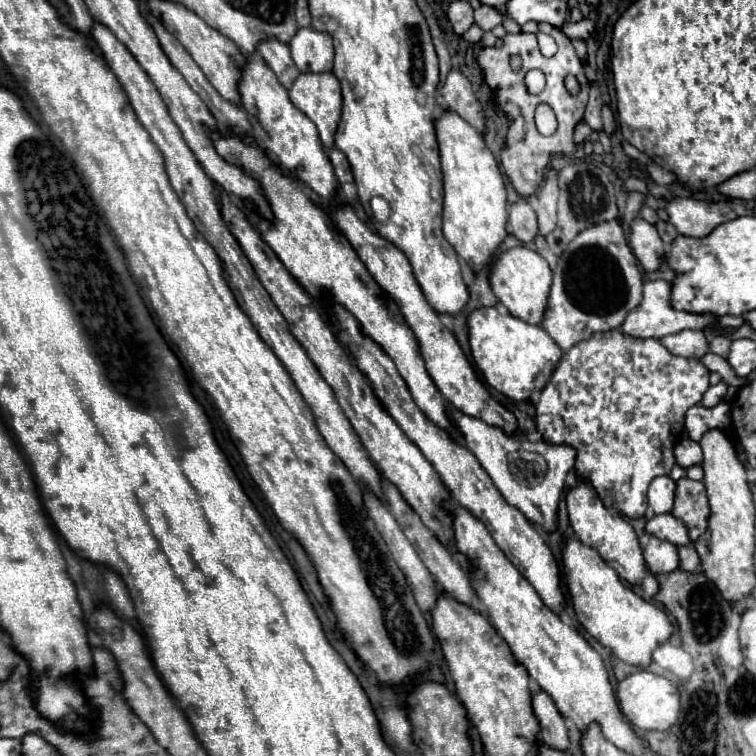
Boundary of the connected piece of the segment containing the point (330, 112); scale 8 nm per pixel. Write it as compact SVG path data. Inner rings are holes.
M301 73L289 89L291 103L319 129L319 139L329 151L341 119L341 91L333 73Z

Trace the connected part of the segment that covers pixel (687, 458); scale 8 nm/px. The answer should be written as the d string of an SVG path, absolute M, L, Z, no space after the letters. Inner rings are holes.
M683 439L677 443L675 447L675 461L681 467L691 467L691 465L699 465L703 461L703 451L699 447L699 443L691 441L691 439Z

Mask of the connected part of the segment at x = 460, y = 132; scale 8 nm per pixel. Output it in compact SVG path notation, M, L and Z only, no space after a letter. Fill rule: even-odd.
M443 111L439 119L435 121L437 131L437 143L441 153L441 171L443 171L443 235L453 245L459 257L463 257L471 269L481 269L489 263L493 251L499 247L499 243L507 237L507 191L505 183L499 171L499 165L493 157L493 153L487 149L481 133L473 129L463 117L455 115L453 111Z

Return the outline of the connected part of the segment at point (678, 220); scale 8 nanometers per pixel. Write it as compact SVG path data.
M677 197L667 205L669 221L675 225L677 233L687 237L709 235L717 225L745 215L747 209L737 201L707 203L693 197Z

